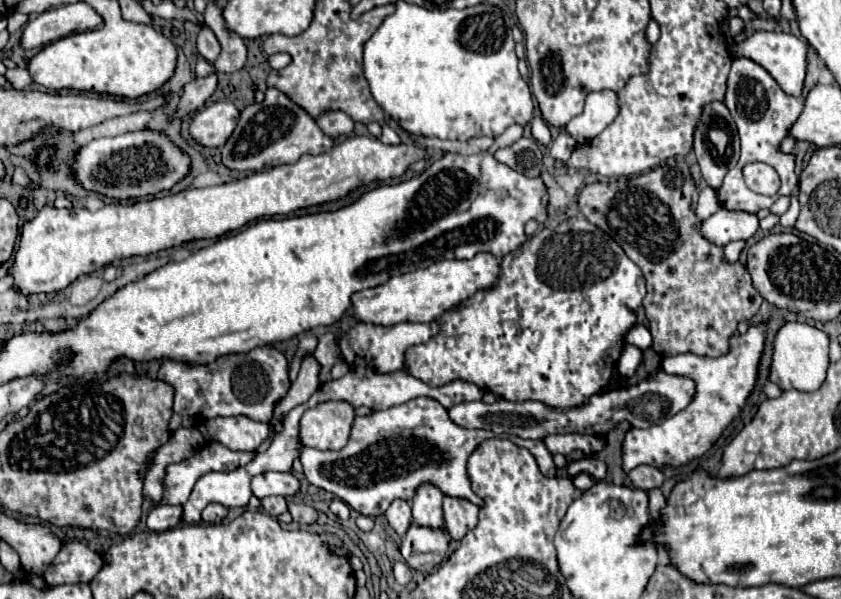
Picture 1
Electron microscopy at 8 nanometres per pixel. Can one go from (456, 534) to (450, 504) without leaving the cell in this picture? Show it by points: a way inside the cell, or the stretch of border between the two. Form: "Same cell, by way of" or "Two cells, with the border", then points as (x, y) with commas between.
Same cell, by way of (448, 518)

